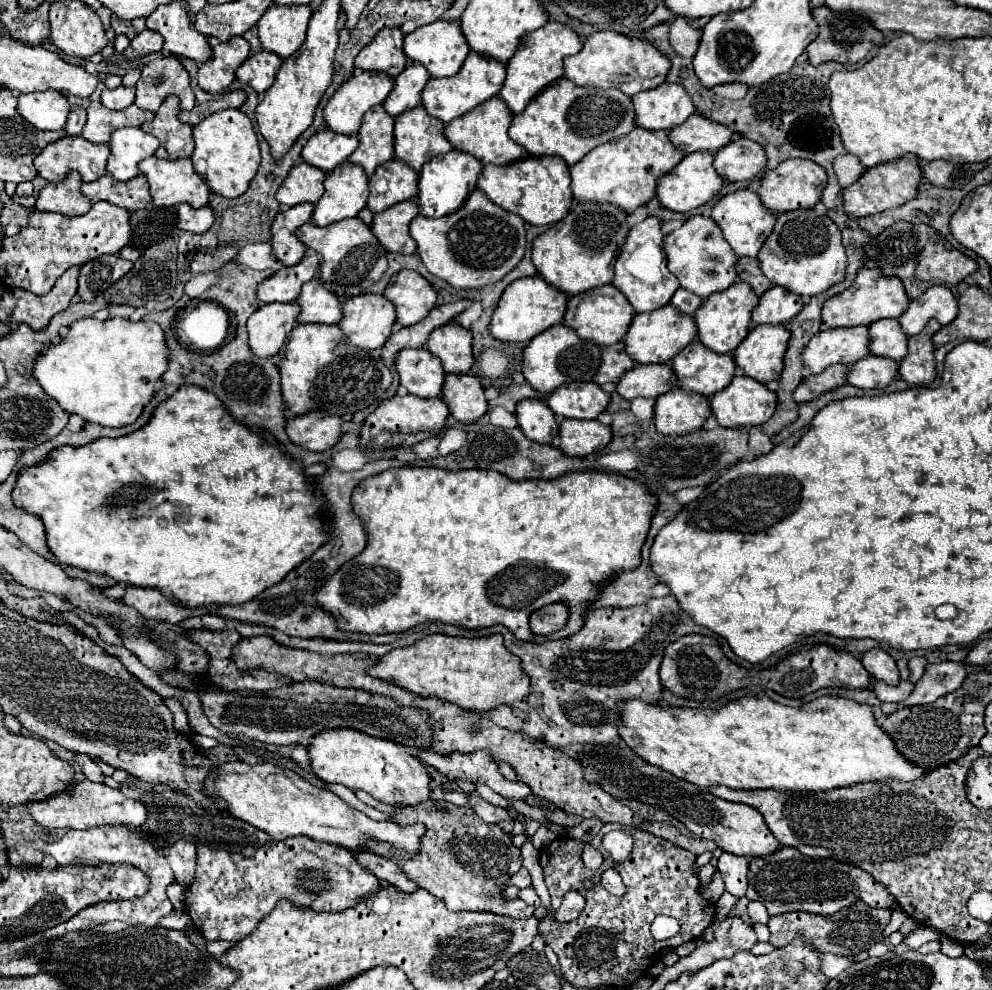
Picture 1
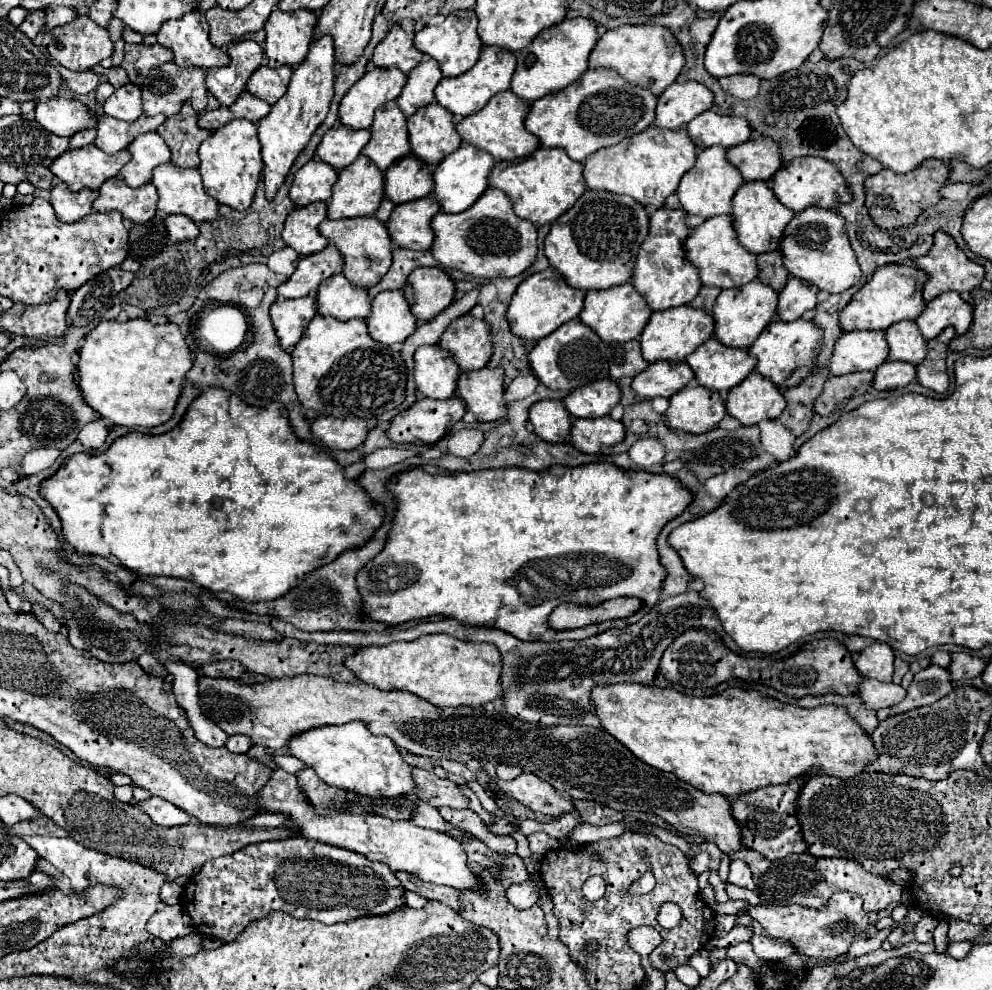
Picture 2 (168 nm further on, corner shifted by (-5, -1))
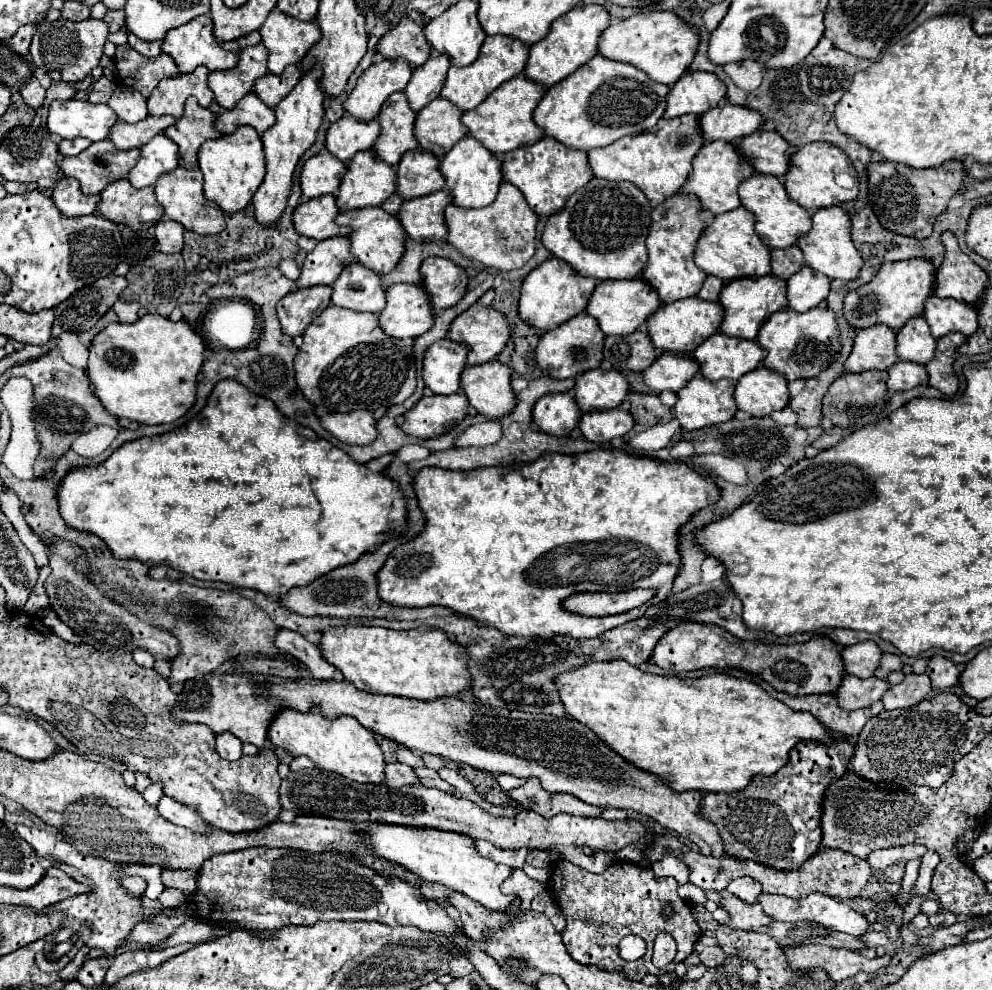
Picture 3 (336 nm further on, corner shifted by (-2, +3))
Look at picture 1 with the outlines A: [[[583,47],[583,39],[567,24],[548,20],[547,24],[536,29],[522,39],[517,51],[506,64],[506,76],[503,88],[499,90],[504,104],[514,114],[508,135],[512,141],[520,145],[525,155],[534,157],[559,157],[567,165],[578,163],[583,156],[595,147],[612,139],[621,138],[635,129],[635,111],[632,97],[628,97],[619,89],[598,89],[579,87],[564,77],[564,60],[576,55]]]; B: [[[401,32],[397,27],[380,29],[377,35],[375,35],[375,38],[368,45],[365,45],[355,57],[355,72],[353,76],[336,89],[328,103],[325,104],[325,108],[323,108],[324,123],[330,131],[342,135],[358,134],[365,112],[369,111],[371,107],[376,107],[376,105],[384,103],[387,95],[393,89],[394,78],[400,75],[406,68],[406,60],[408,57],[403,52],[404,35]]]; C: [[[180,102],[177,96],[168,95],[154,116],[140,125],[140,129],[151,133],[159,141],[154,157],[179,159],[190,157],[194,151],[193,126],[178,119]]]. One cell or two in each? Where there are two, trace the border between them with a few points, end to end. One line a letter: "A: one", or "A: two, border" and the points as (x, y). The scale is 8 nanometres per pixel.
A: two, border (563, 76), (540, 91), (520, 112), (514, 115)
B: two, border (355, 71), (358, 69), (375, 70), (384, 72), (393, 78)
C: one

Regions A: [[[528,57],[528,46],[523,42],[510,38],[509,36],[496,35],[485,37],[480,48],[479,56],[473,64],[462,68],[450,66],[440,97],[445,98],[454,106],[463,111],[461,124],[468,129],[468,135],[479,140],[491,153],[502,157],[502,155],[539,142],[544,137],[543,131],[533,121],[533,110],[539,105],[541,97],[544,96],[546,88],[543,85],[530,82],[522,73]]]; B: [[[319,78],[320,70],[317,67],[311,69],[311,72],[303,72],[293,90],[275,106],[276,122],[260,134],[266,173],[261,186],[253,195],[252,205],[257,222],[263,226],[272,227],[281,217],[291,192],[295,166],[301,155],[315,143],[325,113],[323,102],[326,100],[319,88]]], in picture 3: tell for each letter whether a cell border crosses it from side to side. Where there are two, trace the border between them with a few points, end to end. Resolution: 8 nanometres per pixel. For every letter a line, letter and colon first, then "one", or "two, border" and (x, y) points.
A: two, border (522, 73), (503, 81), (474, 108), (463, 112)
B: one

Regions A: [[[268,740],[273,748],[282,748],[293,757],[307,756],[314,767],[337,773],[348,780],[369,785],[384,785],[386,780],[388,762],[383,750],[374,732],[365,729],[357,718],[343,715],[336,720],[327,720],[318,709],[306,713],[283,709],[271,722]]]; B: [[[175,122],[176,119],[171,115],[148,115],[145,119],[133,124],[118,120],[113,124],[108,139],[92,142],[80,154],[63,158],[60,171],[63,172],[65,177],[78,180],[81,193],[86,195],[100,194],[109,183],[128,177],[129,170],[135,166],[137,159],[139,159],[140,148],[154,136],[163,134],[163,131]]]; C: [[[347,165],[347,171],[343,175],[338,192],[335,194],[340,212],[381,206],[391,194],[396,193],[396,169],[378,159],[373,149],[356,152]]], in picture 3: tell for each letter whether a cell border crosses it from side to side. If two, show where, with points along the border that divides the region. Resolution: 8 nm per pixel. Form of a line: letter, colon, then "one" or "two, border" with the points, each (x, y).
A: one
B: two, border (108, 138), (118, 149), (129, 149), (132, 147), (139, 149)
C: one

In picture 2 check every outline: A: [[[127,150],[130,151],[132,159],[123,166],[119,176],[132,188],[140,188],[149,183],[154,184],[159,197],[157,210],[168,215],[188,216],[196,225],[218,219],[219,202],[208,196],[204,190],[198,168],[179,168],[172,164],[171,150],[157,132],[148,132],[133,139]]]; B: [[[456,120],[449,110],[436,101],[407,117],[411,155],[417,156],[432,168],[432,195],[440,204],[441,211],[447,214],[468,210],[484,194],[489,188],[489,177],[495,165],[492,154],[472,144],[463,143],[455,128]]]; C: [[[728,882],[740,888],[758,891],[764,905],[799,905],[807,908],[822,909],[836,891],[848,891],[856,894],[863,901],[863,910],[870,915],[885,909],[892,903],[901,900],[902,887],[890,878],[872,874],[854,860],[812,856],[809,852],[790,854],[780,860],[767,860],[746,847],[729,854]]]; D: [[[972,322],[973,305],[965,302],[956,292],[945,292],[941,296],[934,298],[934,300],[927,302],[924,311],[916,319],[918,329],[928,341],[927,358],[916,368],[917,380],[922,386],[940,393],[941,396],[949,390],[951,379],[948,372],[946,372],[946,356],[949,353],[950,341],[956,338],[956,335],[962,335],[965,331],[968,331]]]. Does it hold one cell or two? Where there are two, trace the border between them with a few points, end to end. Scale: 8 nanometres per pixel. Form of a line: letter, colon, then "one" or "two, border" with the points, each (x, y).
A: two, border (170, 163), (166, 162), (159, 165), (152, 172), (151, 182)
B: two, border (462, 142), (447, 155), (432, 168)
C: two, border (731, 861), (740, 860), (747, 866), (756, 888)
D: two, border (957, 334), (951, 326), (947, 326), (928, 341)

